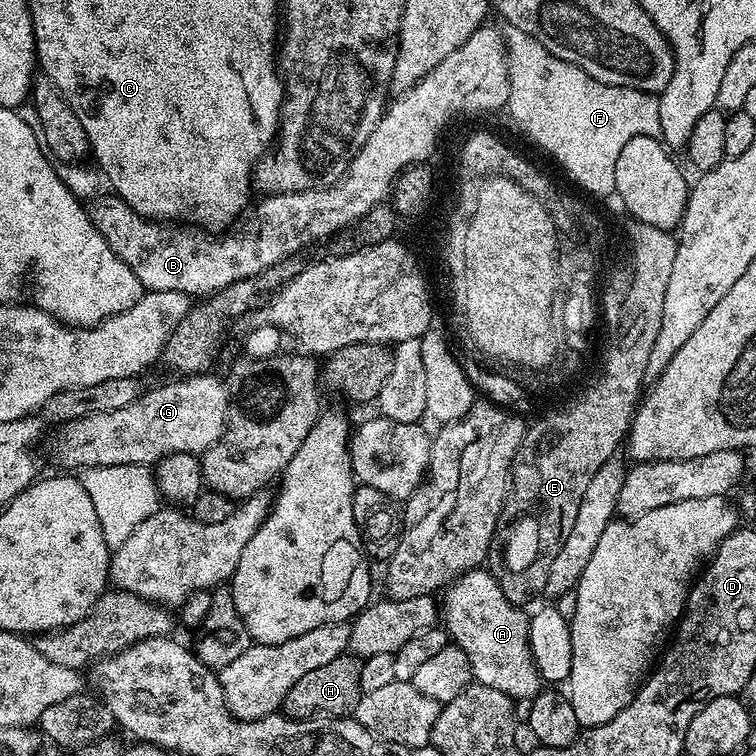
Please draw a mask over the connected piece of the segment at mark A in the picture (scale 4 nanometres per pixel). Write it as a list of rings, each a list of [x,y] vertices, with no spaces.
[[[480,566],[453,580],[443,596],[442,627],[451,643],[466,654],[473,681],[502,690],[502,694],[512,697],[513,701],[531,701],[541,691],[542,681],[528,641],[529,613],[524,613],[523,607],[511,604],[491,572]]]

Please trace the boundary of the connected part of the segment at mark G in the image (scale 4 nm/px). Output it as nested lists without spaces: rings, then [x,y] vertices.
[[[191,374],[185,375],[180,380],[172,380],[169,384],[160,384],[157,388],[149,387],[140,398],[130,406],[122,406],[122,410],[110,410],[110,414],[90,414],[86,418],[78,418],[77,420],[69,420],[67,424],[59,429],[60,437],[56,440],[56,445],[53,446],[52,452],[56,455],[56,460],[61,464],[61,469],[64,470],[83,470],[85,468],[127,468],[129,466],[154,466],[162,458],[166,458],[170,454],[202,454],[207,448],[212,448],[213,445],[220,440],[220,435],[224,433],[224,423],[228,421],[228,387],[223,379],[220,380],[211,374]]]

